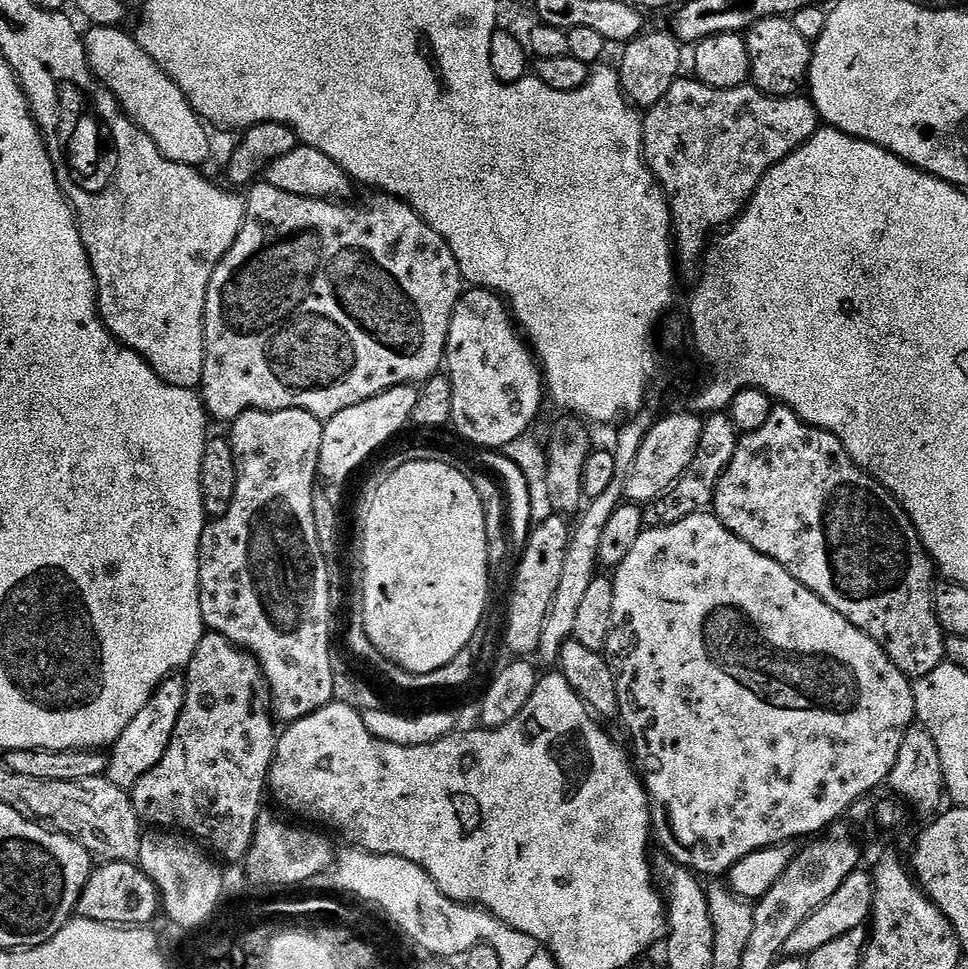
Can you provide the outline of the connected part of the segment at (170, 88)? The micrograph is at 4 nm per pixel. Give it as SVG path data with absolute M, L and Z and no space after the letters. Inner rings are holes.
M89 27L86 32L88 64L92 75L116 95L116 101L132 121L140 127L162 150L164 156L170 156L182 164L204 166L212 152L212 140L205 121L190 106L186 94L158 67L154 58L142 50L131 31L123 32L123 27Z

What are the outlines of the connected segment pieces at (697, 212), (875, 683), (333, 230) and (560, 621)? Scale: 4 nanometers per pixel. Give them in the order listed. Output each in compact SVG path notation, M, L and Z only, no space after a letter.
M681 78L666 90L666 98L662 98L662 102L647 109L642 123L644 161L663 188L672 211L675 251L679 259L681 256L686 263L692 264L705 255L710 237L731 225L743 213L764 175L815 136L822 121L811 99L804 94L766 96L755 86L712 88L695 78Z
M711 511L695 512L681 520L664 522L661 528L645 527L630 554L614 570L614 618L606 649L610 670L616 675L619 719L628 732L640 740L634 756L642 769L644 786L651 803L664 815L658 840L665 853L678 864L704 876L720 878L732 871L739 860L775 844L796 842L799 836L815 837L823 833L840 815L847 813L858 800L865 799L879 784L883 785L898 762L898 750L908 729L916 720L912 693L913 681L905 676L890 657L862 630L842 618L838 610L818 598L798 582L774 558L758 554L754 546L742 542Z
M267 182L253 183L250 191L252 193L247 193L246 196L242 230L234 246L214 270L214 278L210 278L206 294L204 369L198 392L204 401L204 411L213 421L231 422L244 412L277 412L291 408L301 408L326 421L358 402L366 402L366 398L382 394L388 388L423 382L441 371L445 363L444 351L450 318L461 292L465 291L466 281L460 272L458 258L454 258L454 250L446 246L438 230L430 227L423 216L419 216L412 207L394 196L373 195L371 208L368 204L356 204L357 202L298 198L298 194L286 194L286 190L278 190Z
M644 414L637 415L624 423L619 425L620 433L616 436L616 446L614 446L617 462L616 477L607 490L590 500L589 508L587 505L583 509L582 515L579 517L581 520L571 529L566 550L566 562L562 562L562 579L558 582L558 594L554 594L554 602L550 606L550 614L546 618L546 626L542 626L538 656L544 660L559 661L560 651L565 642L573 639L572 631L574 622L578 618L578 610L586 598L586 593L590 591L590 582L594 582L598 569L601 567L598 546L602 543L602 533L606 530L606 522L610 522L610 514L614 514L614 510L620 507L625 499L624 484L628 481L628 475L634 466L634 458L638 458L638 450L650 427L650 420L647 420Z

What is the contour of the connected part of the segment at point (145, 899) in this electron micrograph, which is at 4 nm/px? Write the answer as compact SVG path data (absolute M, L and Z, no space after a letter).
M101 863L88 879L76 910L83 919L94 922L117 926L148 926L153 923L151 920L156 915L161 915L162 893L139 863Z

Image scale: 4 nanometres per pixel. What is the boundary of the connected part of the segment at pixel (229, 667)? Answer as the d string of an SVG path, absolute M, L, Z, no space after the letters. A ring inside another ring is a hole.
M205 631L188 663L186 687L186 702L174 738L162 762L130 789L132 805L145 825L179 830L203 842L221 861L247 861L262 815L264 792L266 796L270 784L272 759L276 756L278 724L272 710L272 687L256 657L230 643L222 634L209 631Z

